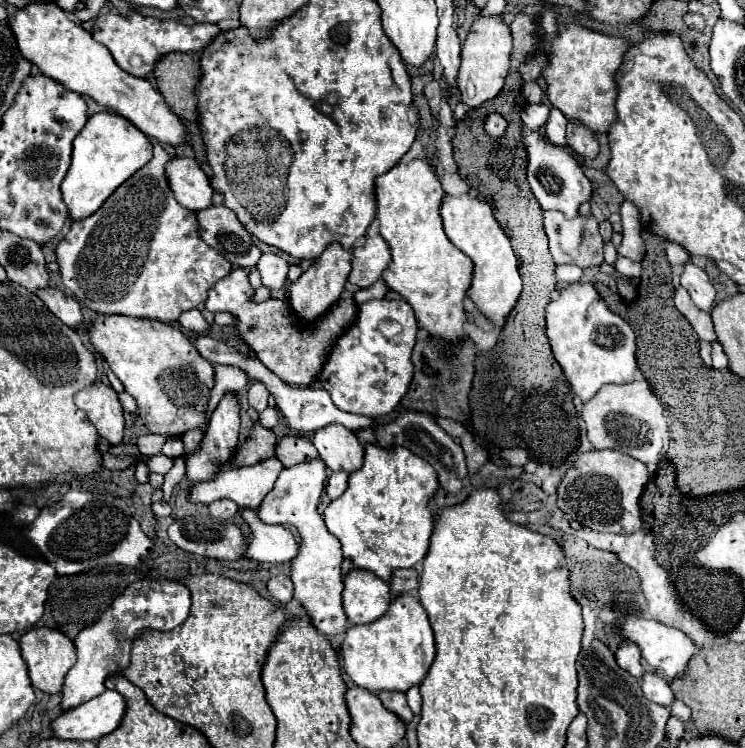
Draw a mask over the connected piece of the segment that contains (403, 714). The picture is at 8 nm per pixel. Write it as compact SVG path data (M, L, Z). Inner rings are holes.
M384 690L384 692L380 692L380 700L382 700L392 712L396 712L404 722L410 722L410 720L412 720L412 710L408 708L406 694L404 694L404 692Z

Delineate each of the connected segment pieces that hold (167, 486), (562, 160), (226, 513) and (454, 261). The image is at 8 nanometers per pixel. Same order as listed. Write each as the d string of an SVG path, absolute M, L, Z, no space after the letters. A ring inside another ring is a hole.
M176 456L172 468L170 468L170 472L164 476L164 484L162 484L164 500L166 500L166 502L168 502L170 496L172 496L172 488L174 488L182 478L184 478L184 456Z
M530 103L521 111L522 122L524 122L524 142L528 148L528 184L538 198L542 210L558 210L566 218L578 216L578 208L584 202L590 202L592 198L592 182L584 176L578 160L566 152L560 146L554 146L546 142L540 136L540 128L546 124L546 116L550 114L548 104Z
M228 498L212 502L212 506L208 506L208 508L210 508L210 516L216 520L232 520L236 510L238 510L238 506Z
M428 160L400 162L376 178L376 218L380 236L392 248L392 262L382 278L390 290L400 292L414 308L420 328L452 344L466 338L466 332L462 330L462 324L466 322L462 300L466 298L474 264L444 234L440 216L444 196L446 192Z

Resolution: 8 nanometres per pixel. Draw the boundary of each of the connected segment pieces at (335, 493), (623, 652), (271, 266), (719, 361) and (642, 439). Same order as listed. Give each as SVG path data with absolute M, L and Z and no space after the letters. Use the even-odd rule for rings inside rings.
M332 472L326 482L326 496L330 500L340 498L346 490L346 484L348 484L348 472Z
M620 644L620 648L618 648L618 652L616 652L616 660L618 660L618 664L626 670L626 672L630 672L634 678L642 678L642 674L644 674L644 668L642 668L642 664L640 664L640 648L636 648L634 644Z
M262 254L256 264L256 270L260 272L262 284L270 290L270 298L274 298L274 300L288 298L288 290L284 288L288 264L278 254Z
M712 342L712 362L714 362L714 368L716 368L716 370L728 368L726 354L724 354L724 350L722 350L722 346L720 346L718 342Z
M646 380L630 384L606 384L582 408L582 420L588 428L588 440L596 450L612 448L644 462L654 470L662 462L662 448L668 444L672 412L658 400Z

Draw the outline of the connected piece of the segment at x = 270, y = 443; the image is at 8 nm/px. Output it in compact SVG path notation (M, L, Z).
M250 407L247 413L253 422L252 434L250 434L250 440L246 444L242 444L242 448L234 454L236 466L252 466L264 458L270 458L270 456L274 456L274 448L276 448L274 432L260 428L258 413L253 408Z

